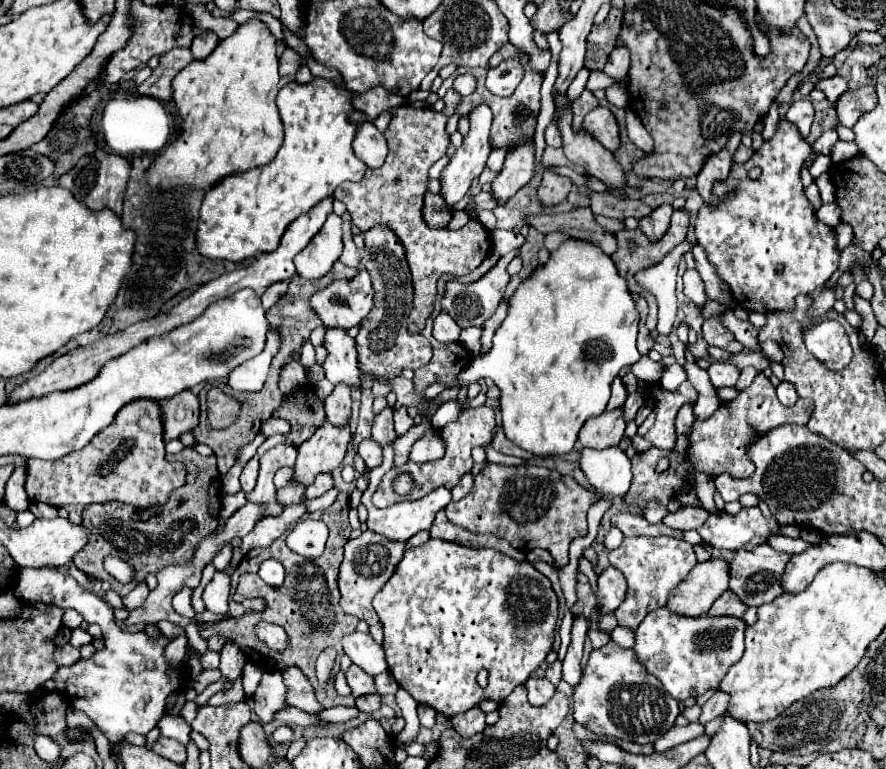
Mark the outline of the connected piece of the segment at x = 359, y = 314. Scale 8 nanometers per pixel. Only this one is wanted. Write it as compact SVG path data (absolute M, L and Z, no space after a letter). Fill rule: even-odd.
M362 269L354 279L334 281L326 289L312 295L310 305L326 327L350 329L358 325L372 309L374 289L370 273Z

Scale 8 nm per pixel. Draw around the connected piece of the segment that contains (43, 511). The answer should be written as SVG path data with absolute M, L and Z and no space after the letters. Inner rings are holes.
M30 503L30 511L38 517L38 519L54 519L54 517L58 517L58 511L56 511L56 507L52 507L52 505L46 505L46 503Z

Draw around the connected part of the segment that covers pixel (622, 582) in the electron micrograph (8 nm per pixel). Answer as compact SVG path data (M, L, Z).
M608 567L598 577L598 595L600 595L600 611L612 613L626 599L626 579L618 573L616 567Z

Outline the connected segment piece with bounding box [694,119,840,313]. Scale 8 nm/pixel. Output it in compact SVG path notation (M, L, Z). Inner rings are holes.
M780 119L776 135L764 141L746 163L734 163L726 181L716 181L712 187L714 197L724 197L738 185L738 195L718 205L702 203L696 215L696 241L706 249L722 281L730 285L738 307L746 311L794 311L794 297L798 293L812 293L824 287L838 269L840 249L836 231L816 217L800 177L810 151L812 147L806 137L798 137L798 129ZM752 167L762 169L758 179L748 177Z

